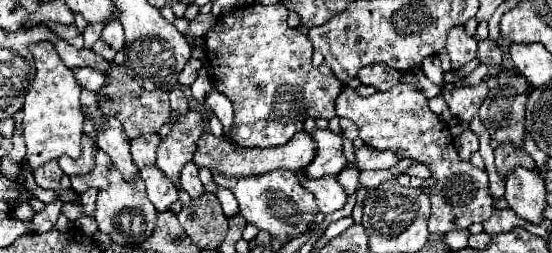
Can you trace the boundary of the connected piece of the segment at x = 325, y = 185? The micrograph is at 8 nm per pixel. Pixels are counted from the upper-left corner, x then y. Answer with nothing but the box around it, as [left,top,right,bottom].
[297,171,347,215]

